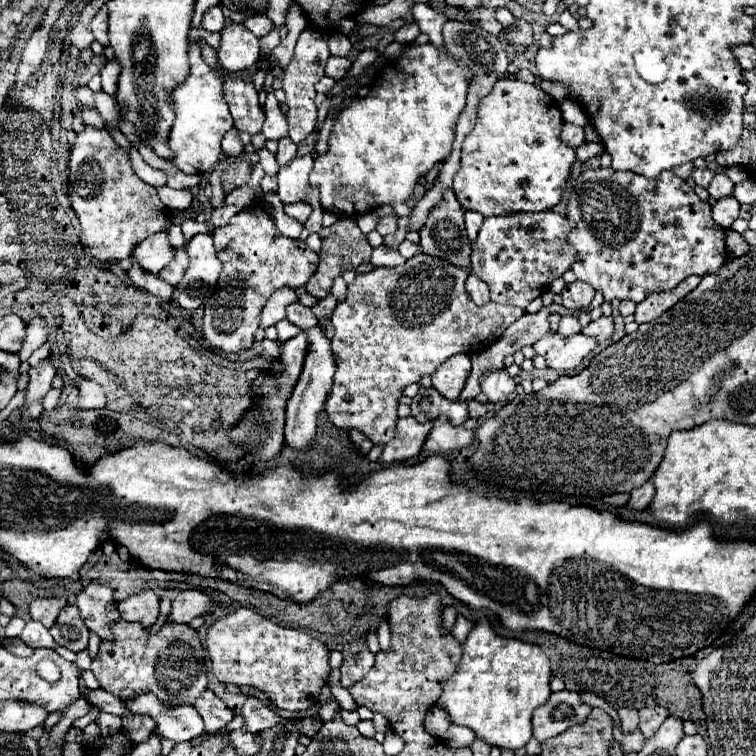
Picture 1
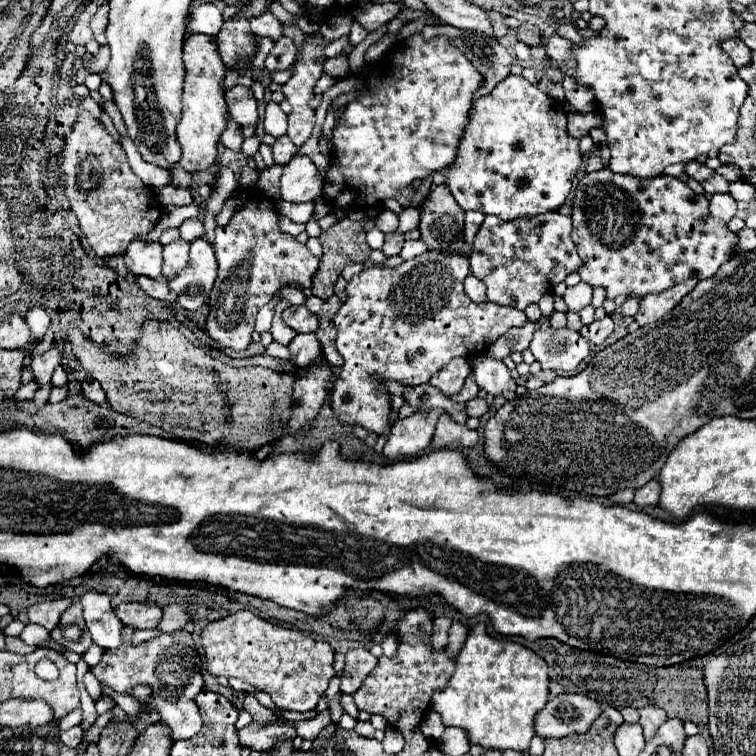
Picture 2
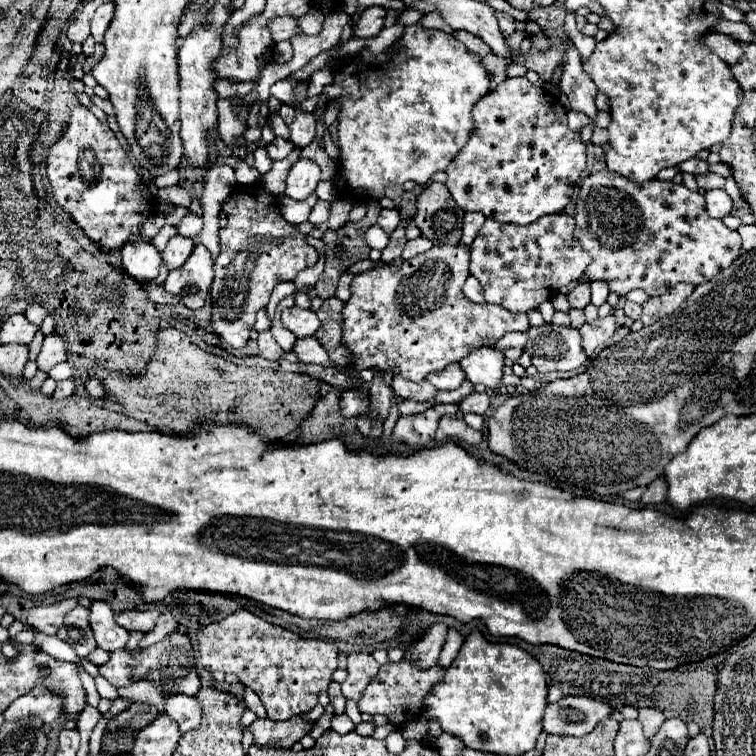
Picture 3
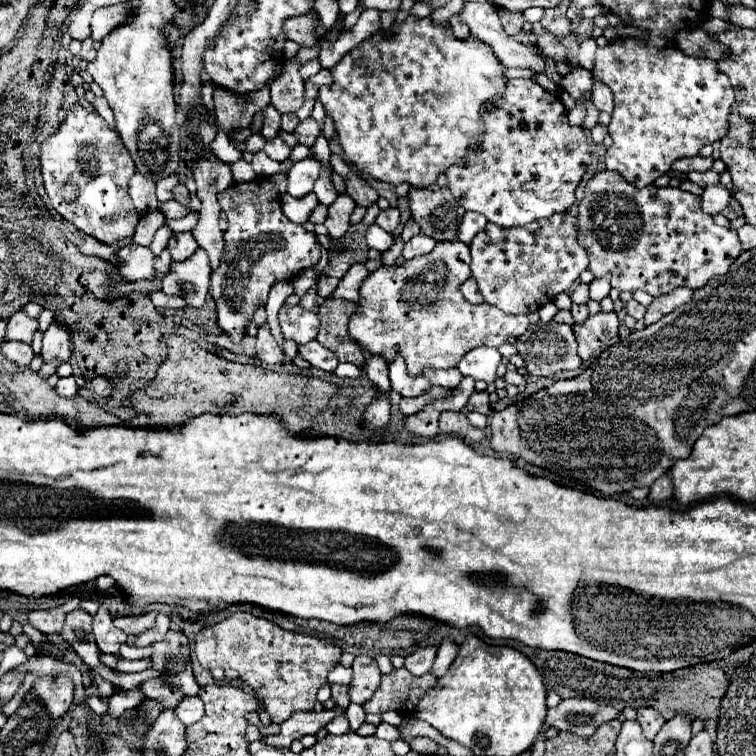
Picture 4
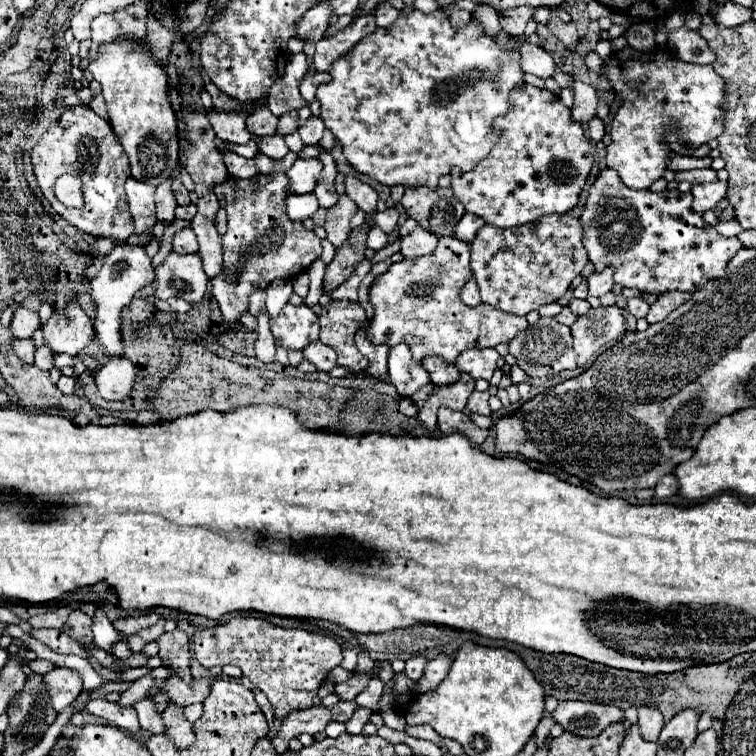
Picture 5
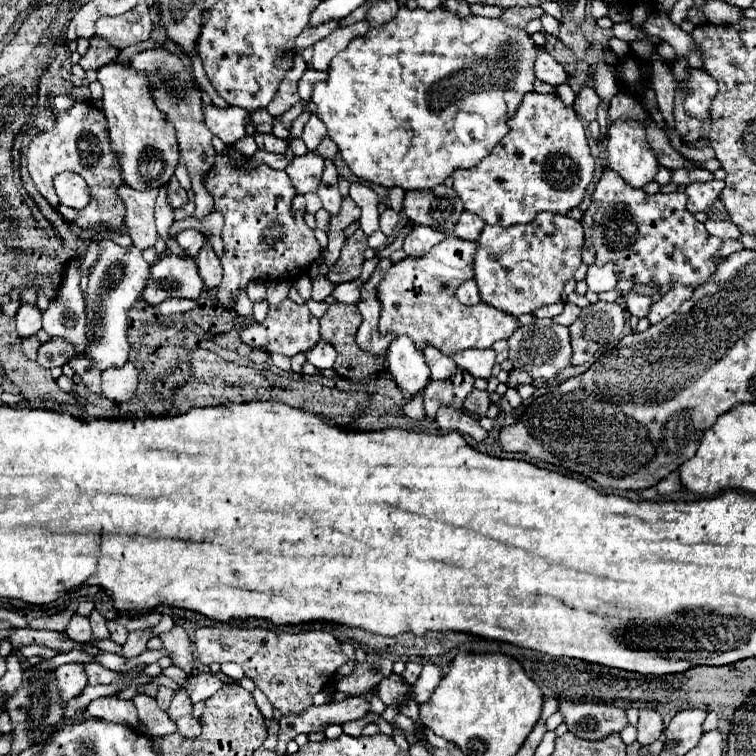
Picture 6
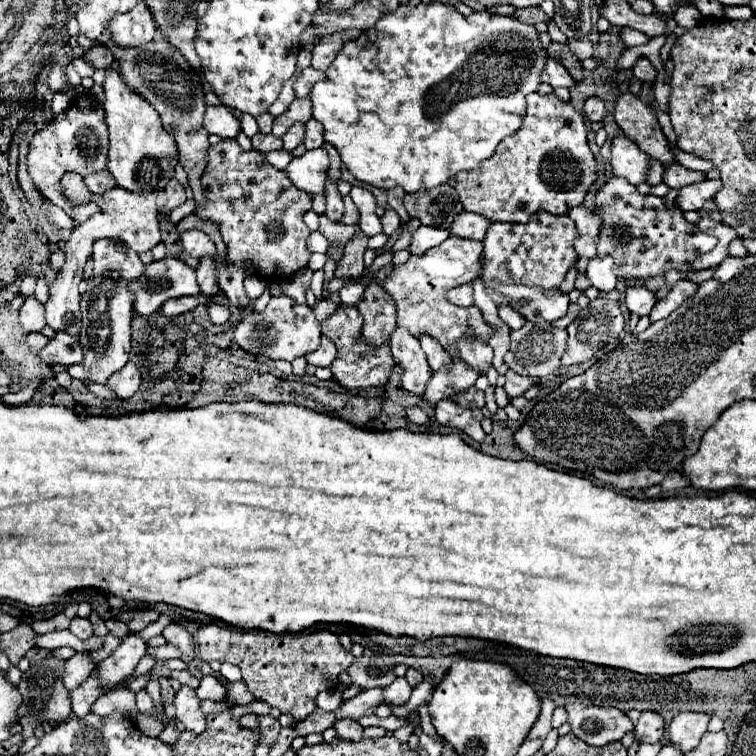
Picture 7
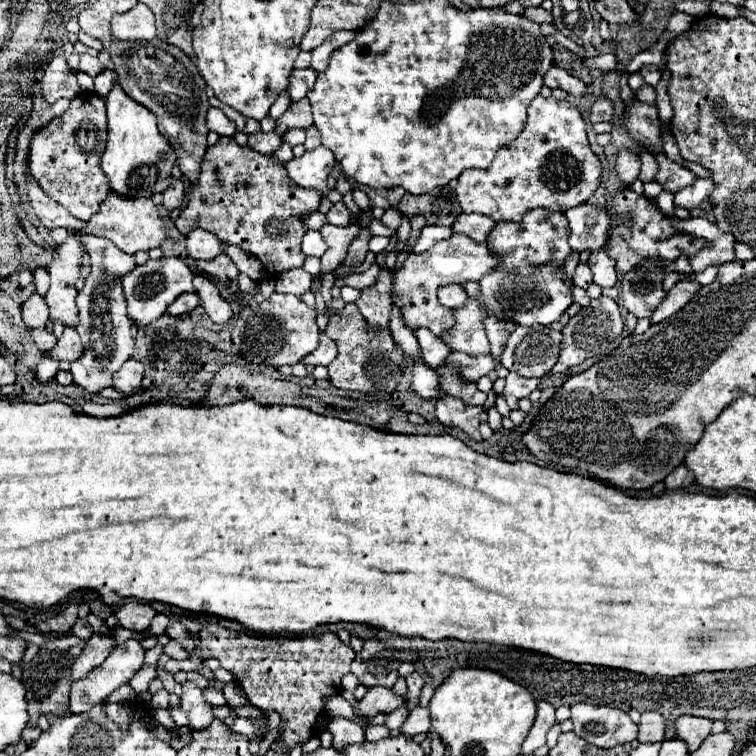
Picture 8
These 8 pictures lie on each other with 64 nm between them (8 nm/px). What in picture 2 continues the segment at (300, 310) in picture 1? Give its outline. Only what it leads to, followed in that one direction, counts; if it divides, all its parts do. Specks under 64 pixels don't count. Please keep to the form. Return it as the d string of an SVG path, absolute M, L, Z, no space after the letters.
M290 306L290 308L284 310L282 318L298 334L318 330L318 318L312 312L308 312L306 306Z

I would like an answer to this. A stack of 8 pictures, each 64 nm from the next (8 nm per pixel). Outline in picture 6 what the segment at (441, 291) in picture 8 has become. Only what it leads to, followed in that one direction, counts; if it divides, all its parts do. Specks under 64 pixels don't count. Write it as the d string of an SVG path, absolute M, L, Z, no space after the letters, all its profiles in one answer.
M474 280L464 282L464 284L456 290L456 298L458 298L462 304L478 304L478 302L480 302L480 294L478 294L476 282L474 282Z

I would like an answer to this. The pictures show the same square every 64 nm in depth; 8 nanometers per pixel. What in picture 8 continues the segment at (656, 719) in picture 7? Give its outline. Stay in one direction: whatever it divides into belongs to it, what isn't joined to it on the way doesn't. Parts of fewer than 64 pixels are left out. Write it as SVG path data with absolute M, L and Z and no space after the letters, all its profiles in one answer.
M644 712L640 718L638 742L662 742L664 740L664 718L658 712Z

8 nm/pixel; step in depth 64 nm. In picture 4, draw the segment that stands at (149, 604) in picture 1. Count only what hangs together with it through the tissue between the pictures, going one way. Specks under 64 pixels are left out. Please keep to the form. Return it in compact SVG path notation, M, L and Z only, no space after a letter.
M148 612L148 614L140 614L140 616L124 616L124 618L116 618L114 626L120 628L124 634L142 634L148 628L154 626L156 620L156 612Z

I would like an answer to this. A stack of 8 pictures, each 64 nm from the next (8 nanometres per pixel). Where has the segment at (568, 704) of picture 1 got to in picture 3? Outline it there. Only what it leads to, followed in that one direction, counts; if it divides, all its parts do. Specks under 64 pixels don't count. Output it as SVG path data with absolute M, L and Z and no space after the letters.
M564 696L556 704L546 706L544 732L560 736L586 736L600 720L610 718L612 708L606 702L588 696Z

